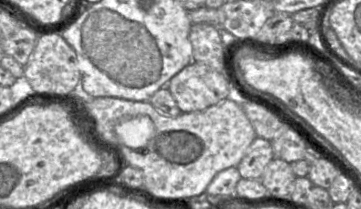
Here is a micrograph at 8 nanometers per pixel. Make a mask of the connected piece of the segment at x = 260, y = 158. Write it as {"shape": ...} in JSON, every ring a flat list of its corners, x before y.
{"shape":[[257,136,237,168,242,178,261,179,266,166,273,158,271,141]]}

